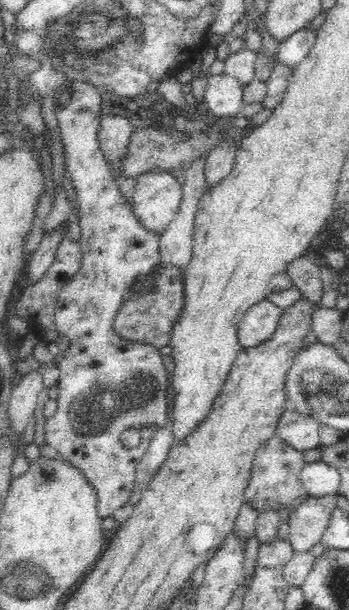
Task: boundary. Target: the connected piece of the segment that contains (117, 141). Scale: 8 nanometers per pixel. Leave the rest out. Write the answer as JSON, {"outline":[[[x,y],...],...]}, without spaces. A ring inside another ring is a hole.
{"outline":[[[104,113],[98,118],[98,144],[113,170],[120,166],[120,158],[126,154],[132,130],[128,118]]]}

